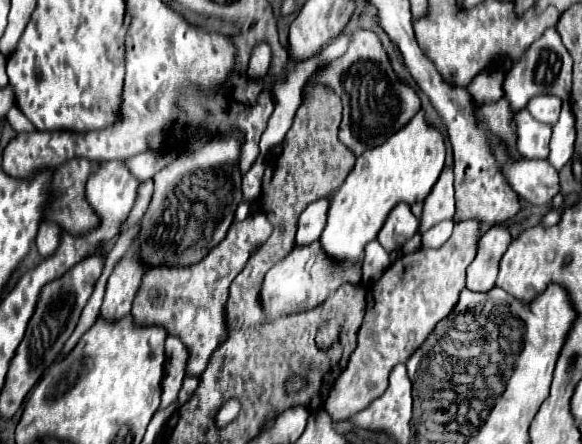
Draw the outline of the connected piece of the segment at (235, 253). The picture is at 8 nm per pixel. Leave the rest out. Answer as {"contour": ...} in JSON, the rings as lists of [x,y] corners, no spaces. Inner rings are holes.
{"contour":[[[260,213],[260,215],[254,215],[242,223],[234,223],[230,229],[228,229],[228,235],[224,237],[224,241],[220,245],[216,245],[200,263],[192,265],[192,267],[158,267],[158,269],[150,269],[144,273],[142,277],[142,285],[134,297],[134,303],[132,303],[132,317],[134,317],[134,323],[136,325],[162,325],[170,335],[178,337],[188,353],[190,353],[190,361],[186,363],[186,376],[197,377],[185,377],[181,390],[178,394],[178,407],[184,405],[190,399],[194,391],[198,387],[199,376],[203,373],[212,351],[226,339],[226,327],[224,327],[224,305],[228,301],[228,287],[232,283],[232,279],[244,269],[246,261],[250,259],[250,253],[256,245],[264,243],[272,233],[272,225],[268,223],[266,215]]]}

